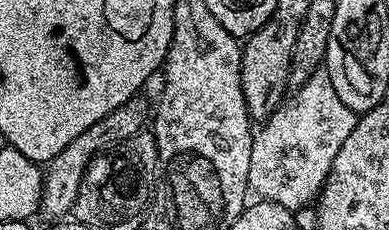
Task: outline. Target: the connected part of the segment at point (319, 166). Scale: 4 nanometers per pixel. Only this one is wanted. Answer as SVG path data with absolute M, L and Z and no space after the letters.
M320 66L303 85L294 89L290 99L262 121L260 128L263 129L254 133L249 158L248 189L258 199L277 202L277 206L292 210L300 210L310 200L312 203L331 173L333 158L337 158L341 142L353 134L356 119L357 114L349 110L341 98L337 98L337 90L333 90L333 82L326 67Z

